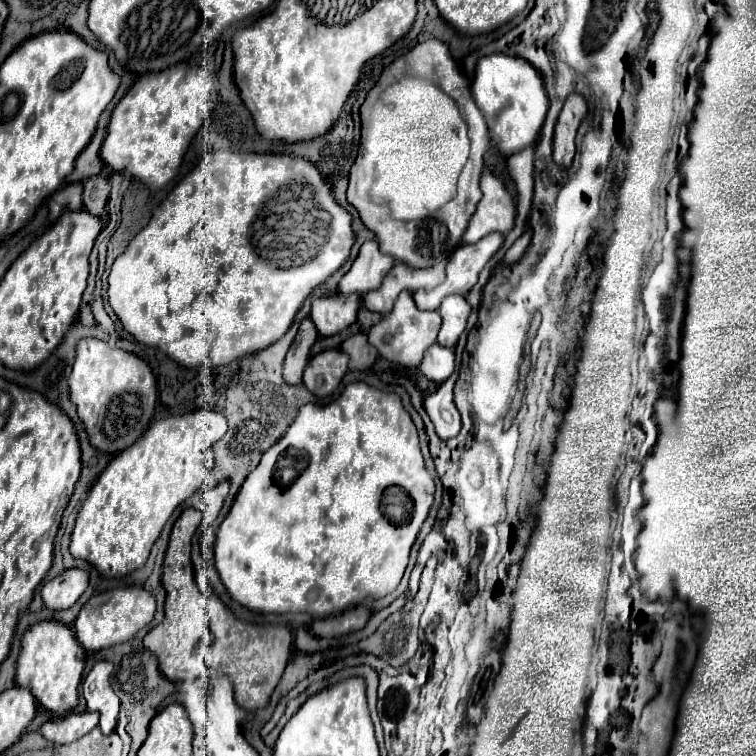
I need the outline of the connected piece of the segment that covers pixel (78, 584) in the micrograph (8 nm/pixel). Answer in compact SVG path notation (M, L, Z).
M66 569L42 587L42 601L48 609L68 609L88 587L88 573L82 569Z

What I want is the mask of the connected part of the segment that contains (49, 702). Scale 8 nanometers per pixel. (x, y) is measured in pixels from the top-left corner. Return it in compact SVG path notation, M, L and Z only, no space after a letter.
M60 621L34 623L22 637L22 651L16 661L16 685L28 687L32 695L52 713L64 715L78 703L78 685L84 673L84 649L74 631Z

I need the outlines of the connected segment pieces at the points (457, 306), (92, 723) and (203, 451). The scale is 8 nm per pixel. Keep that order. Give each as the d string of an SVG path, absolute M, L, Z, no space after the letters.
M450 295L442 301L442 307L438 309L438 313L444 319L442 329L438 333L438 343L442 347L452 349L458 343L458 337L466 327L466 321L470 315L470 305L466 303L466 299L462 295Z
M84 711L84 713L70 713L62 719L46 721L42 725L42 735L54 743L72 743L92 731L98 725L98 715Z
M200 409L184 415L174 415L154 421L148 431L126 451L122 451L98 477L98 481L88 491L86 501L76 517L76 525L70 539L70 553L76 559L92 563L104 577L124 577L140 569L158 539L164 523L170 519L172 511L188 497L192 497L206 475L214 467L212 445L226 433L226 417L214 409Z

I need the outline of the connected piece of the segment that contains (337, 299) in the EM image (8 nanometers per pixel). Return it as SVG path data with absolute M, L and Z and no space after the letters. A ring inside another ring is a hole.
M328 295L314 299L312 321L322 337L336 335L356 321L360 309L360 295Z

